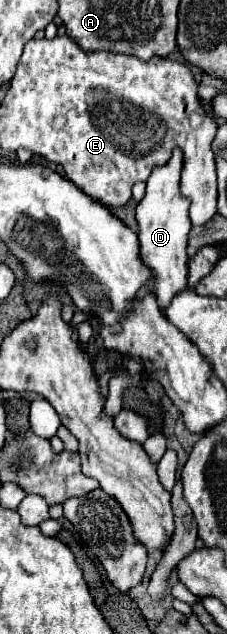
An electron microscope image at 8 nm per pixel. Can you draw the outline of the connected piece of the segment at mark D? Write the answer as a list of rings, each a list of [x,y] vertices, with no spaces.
[[[174,147],[168,163],[164,163],[162,167],[154,167],[152,175],[146,181],[146,195],[136,207],[140,255],[142,261],[154,271],[154,283],[150,283],[148,287],[152,287],[152,291],[156,293],[160,309],[168,307],[176,293],[188,289],[186,245],[192,224],[188,217],[190,201],[180,193],[180,171],[182,171],[182,151]]]

